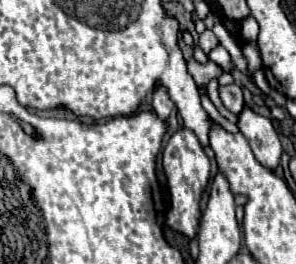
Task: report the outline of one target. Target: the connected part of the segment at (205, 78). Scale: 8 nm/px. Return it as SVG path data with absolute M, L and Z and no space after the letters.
M191 59L187 63L187 71L198 86L206 86L212 79L223 75L223 69L219 65L215 65L215 63L197 63L195 59Z

